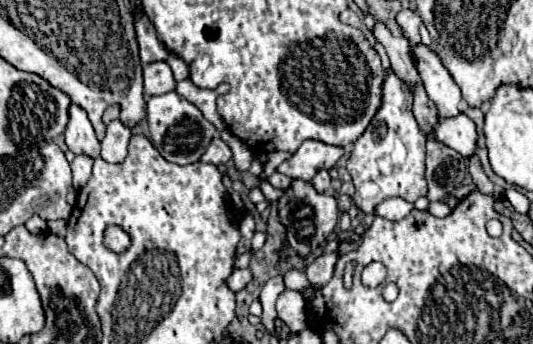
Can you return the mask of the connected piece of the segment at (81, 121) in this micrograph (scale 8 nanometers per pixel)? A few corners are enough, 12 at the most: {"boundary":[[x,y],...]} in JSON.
{"boundary":[[78,105],[64,131],[74,155],[100,155],[96,131]]}

